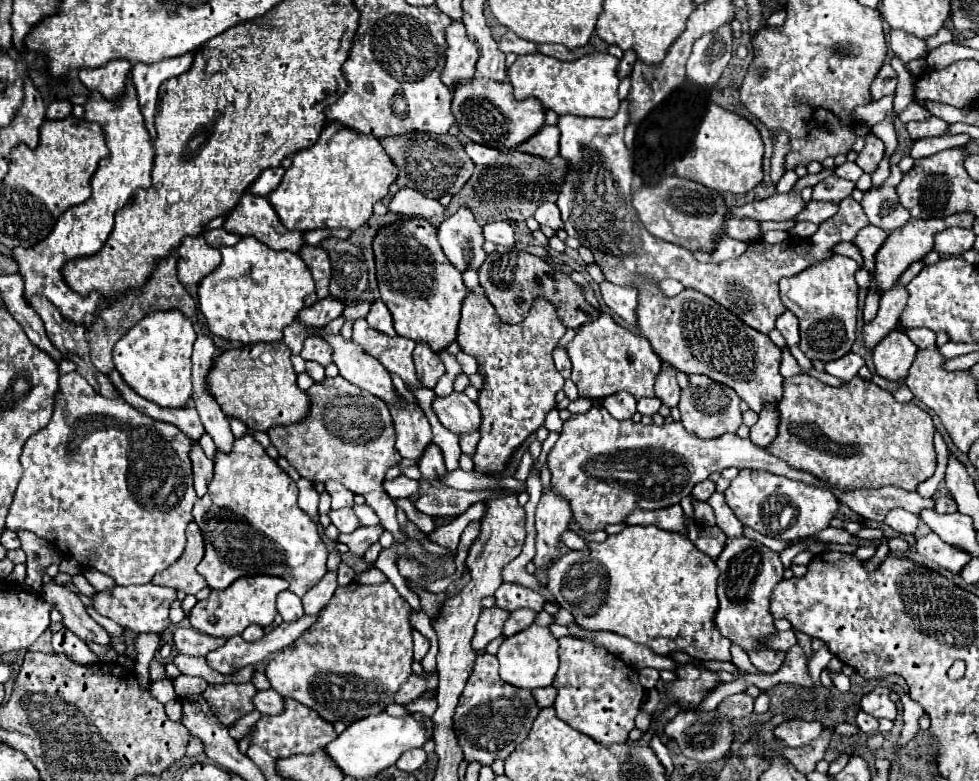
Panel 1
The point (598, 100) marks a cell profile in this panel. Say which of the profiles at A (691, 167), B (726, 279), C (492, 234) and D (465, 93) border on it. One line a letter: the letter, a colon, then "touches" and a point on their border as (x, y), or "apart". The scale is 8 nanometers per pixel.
A: apart
B: touches (592, 116)
C: apart
D: touches (524, 99)

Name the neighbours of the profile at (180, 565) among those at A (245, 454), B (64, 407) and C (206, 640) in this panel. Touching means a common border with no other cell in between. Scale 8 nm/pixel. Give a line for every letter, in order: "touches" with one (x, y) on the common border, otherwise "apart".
A: touches (203, 554)
B: touches (179, 556)
C: apart

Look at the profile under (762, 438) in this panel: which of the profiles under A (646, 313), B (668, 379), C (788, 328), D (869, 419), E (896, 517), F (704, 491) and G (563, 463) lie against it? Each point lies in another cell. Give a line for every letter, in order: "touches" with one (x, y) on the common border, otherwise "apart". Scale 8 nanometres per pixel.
A: touches (771, 407)
B: apart
C: apart
D: touches (776, 429)
E: apart
F: apart
G: touches (756, 443)

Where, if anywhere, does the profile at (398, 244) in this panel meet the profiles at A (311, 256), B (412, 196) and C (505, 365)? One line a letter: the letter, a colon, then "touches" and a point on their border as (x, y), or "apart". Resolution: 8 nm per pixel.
A: apart
B: touches (415, 217)
C: touches (460, 315)

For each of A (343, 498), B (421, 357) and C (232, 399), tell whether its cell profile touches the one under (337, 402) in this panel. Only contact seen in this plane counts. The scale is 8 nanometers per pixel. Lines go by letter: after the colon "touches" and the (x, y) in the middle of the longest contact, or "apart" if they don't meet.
A: touches (341, 483)
B: apart
C: touches (296, 421)

